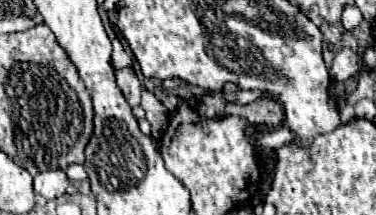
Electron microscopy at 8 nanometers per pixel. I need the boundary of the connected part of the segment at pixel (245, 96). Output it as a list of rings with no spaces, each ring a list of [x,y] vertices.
[[[237,90],[235,92],[225,94],[224,97],[235,104],[246,105],[252,103],[256,98],[259,98],[262,95],[263,92],[259,90]]]

